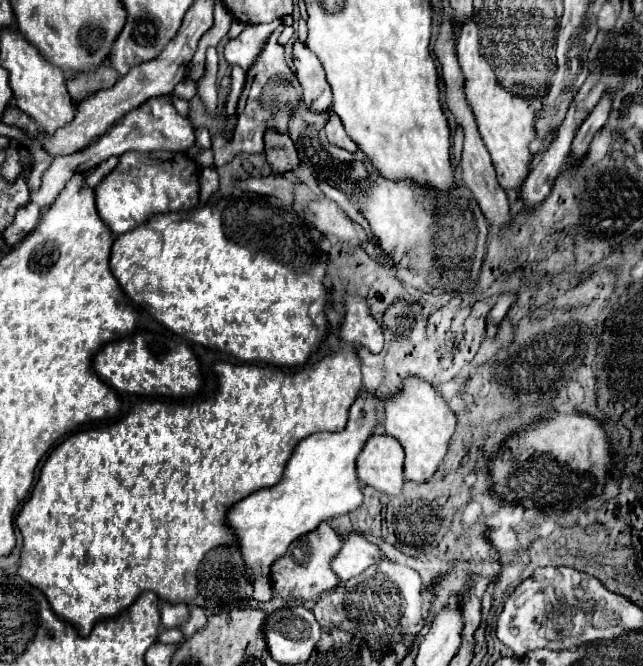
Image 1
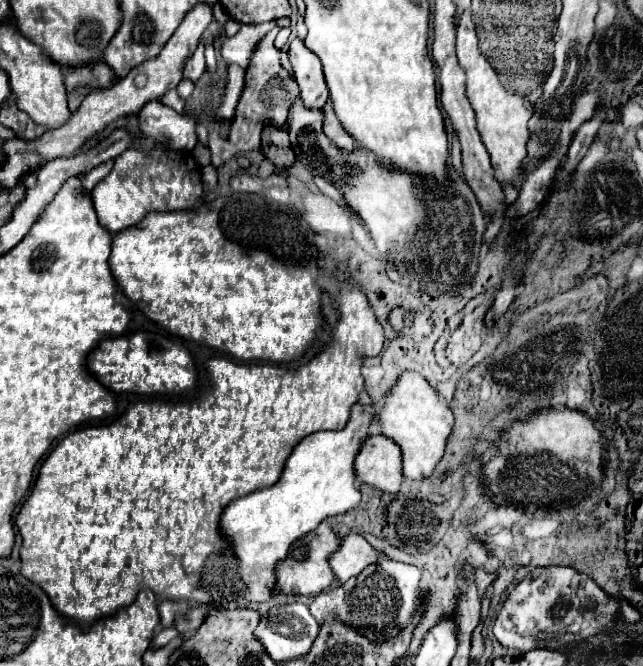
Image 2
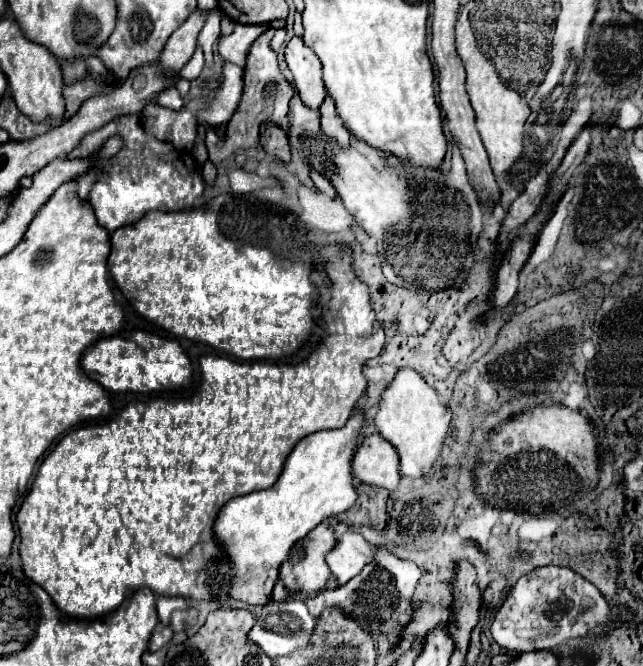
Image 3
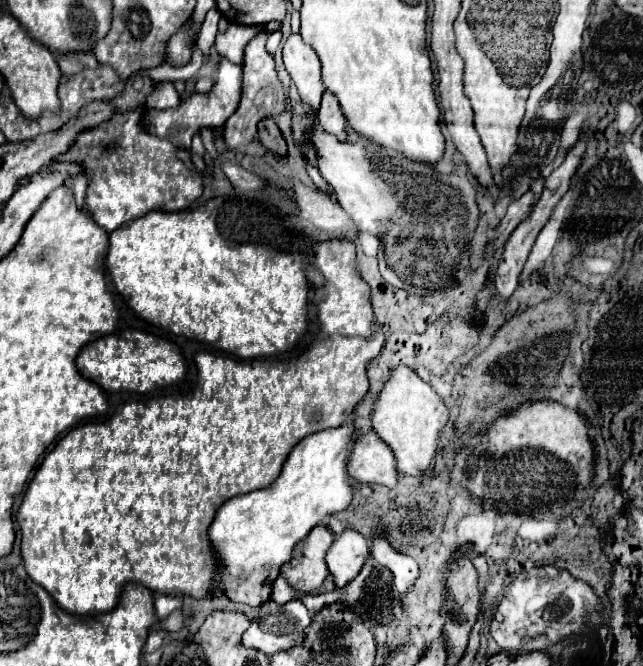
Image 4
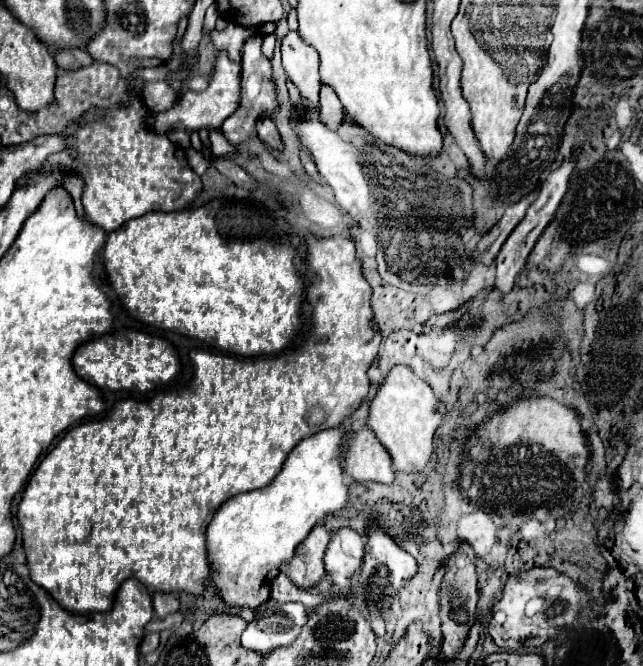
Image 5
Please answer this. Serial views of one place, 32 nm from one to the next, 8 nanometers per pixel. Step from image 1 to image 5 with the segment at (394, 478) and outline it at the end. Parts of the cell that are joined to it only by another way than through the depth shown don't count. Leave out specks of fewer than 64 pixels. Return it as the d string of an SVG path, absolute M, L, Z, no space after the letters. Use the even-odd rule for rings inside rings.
M368 428L354 432L348 440L344 472L356 482L380 482L386 486L394 482L392 458Z

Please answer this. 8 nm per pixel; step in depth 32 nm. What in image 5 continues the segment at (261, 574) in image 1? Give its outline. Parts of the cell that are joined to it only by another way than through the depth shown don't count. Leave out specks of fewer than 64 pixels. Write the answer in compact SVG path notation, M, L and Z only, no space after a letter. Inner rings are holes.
M322 430L318 434L312 434L304 438L286 458L280 474L272 480L270 486L252 490L246 494L238 494L224 502L218 510L214 520L208 528L208 544L210 552L208 558L212 562L212 582L220 588L220 594L226 604L230 606L248 606L258 608L270 598L270 584L280 574L280 564L292 558L294 548L308 536L308 532L324 520L326 514L342 510L348 500L350 492L348 486L342 482L344 478L344 452L346 452L346 430Z

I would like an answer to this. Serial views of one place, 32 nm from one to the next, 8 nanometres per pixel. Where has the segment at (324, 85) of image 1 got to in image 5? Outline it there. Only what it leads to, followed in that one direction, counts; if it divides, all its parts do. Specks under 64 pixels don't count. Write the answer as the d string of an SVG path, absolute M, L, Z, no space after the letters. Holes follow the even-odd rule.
M288 32L288 36L282 40L280 50L282 50L284 70L300 90L302 100L312 106L318 106L322 82L318 74L320 62L314 48L306 44L298 32Z

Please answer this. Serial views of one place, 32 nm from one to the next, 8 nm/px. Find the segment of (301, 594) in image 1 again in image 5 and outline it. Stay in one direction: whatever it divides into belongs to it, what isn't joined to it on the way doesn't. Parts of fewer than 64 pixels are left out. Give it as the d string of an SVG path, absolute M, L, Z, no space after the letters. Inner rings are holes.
M316 524L316 528L312 528L312 532L306 536L306 540L296 546L294 558L290 562L284 562L280 570L298 588L310 590L318 586L320 580L326 576L324 552L328 544L330 544L330 532L322 524Z

